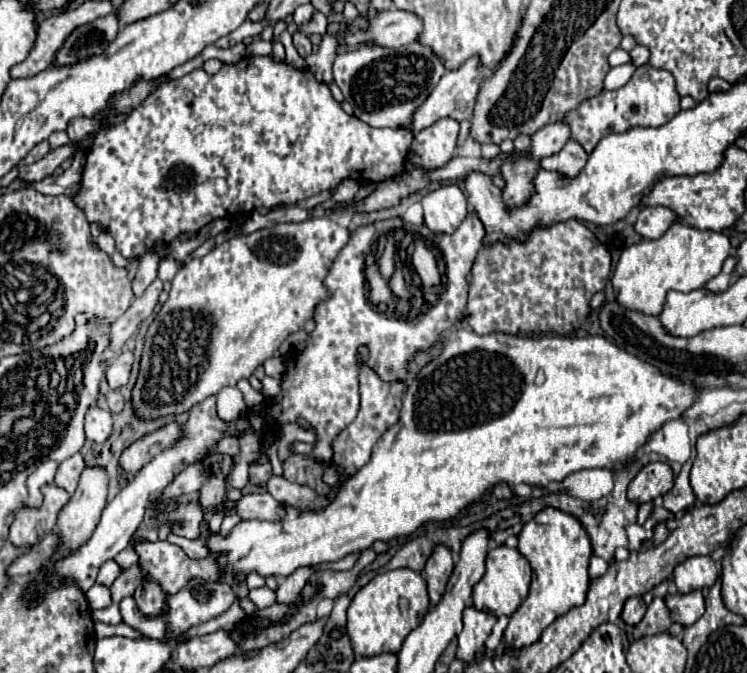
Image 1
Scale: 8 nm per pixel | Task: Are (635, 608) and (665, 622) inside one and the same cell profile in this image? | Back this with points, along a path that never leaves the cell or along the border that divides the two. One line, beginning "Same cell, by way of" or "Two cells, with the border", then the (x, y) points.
Two cells, with the border (634, 627), (637, 626), (643, 620), (643, 617), (645, 616), (648, 606)

